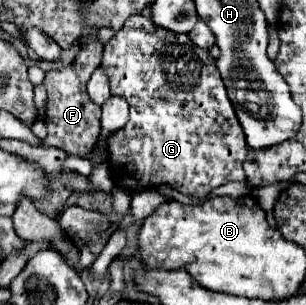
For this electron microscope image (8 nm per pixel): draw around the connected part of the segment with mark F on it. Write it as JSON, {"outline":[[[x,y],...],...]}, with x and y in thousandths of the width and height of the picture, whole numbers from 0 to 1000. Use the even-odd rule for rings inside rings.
{"outline":[[[304,125],[271,138],[245,197],[193,230],[167,230],[147,249],[154,282],[154,452],[141,459],[147,479],[173,479],[212,492],[239,511],[284,511],[324,459],[330,439],[330,348],[317,348],[284,308],[284,269],[310,223],[324,223],[337,190],[337,138],[330,125]]]}

